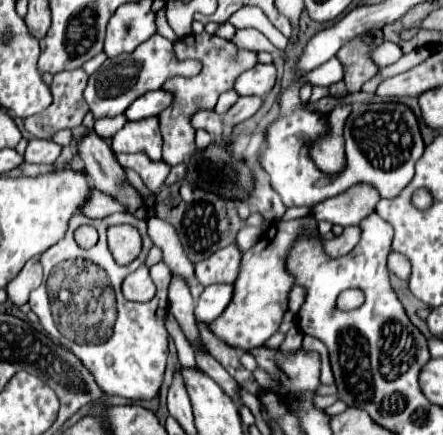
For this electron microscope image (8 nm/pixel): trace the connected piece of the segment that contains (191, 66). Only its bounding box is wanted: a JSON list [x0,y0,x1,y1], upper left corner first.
[85,34,201,118]

